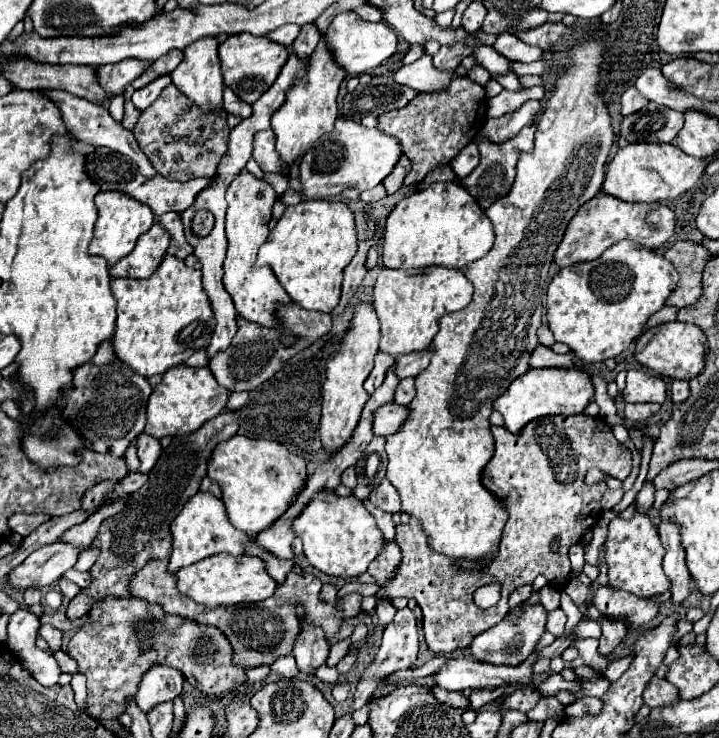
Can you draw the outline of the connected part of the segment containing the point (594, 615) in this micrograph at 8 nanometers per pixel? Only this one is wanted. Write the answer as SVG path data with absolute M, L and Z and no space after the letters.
M590 605L586 611L588 611L588 615L590 615L592 621L598 621L598 623L602 625L602 637L600 637L600 647L598 647L598 651L600 651L600 655L608 657L608 655L622 643L622 639L626 637L628 627L626 627L622 621L602 619L602 617L598 615L598 611L594 611L592 605Z

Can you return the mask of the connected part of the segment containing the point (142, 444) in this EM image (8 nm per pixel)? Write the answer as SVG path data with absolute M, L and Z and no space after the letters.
M144 433L144 435L138 437L136 443L138 443L138 459L140 459L138 473L148 473L154 467L156 459L160 457L160 451L162 451L160 441Z

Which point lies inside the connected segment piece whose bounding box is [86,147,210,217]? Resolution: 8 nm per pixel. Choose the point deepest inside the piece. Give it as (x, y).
(111, 171)

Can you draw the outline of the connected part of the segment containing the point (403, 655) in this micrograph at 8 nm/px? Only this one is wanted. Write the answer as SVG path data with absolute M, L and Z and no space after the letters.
M406 607L406 609L400 609L396 613L396 617L392 619L392 623L384 629L382 643L374 657L374 661L366 667L366 671L362 673L360 681L358 681L358 687L356 687L356 693L354 693L354 699L352 699L352 711L360 709L362 705L366 705L372 697L372 693L376 691L378 683L388 677L390 673L398 671L398 669L408 669L416 663L416 655L419 650L419 638L418 629L416 629L416 619L414 619L414 613Z

